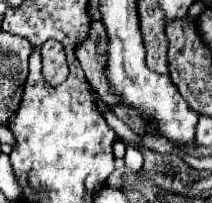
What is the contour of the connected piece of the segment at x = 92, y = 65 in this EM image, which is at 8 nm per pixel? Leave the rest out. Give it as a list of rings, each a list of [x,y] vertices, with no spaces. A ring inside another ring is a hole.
[[[100,21],[92,23],[90,29],[90,37],[78,45],[76,49],[76,57],[86,73],[88,83],[92,85],[92,89],[100,95],[102,103],[112,111],[114,107],[120,105],[120,97],[116,95],[116,91],[110,87],[108,77],[106,77],[106,61],[108,61],[108,35],[106,29]]]

